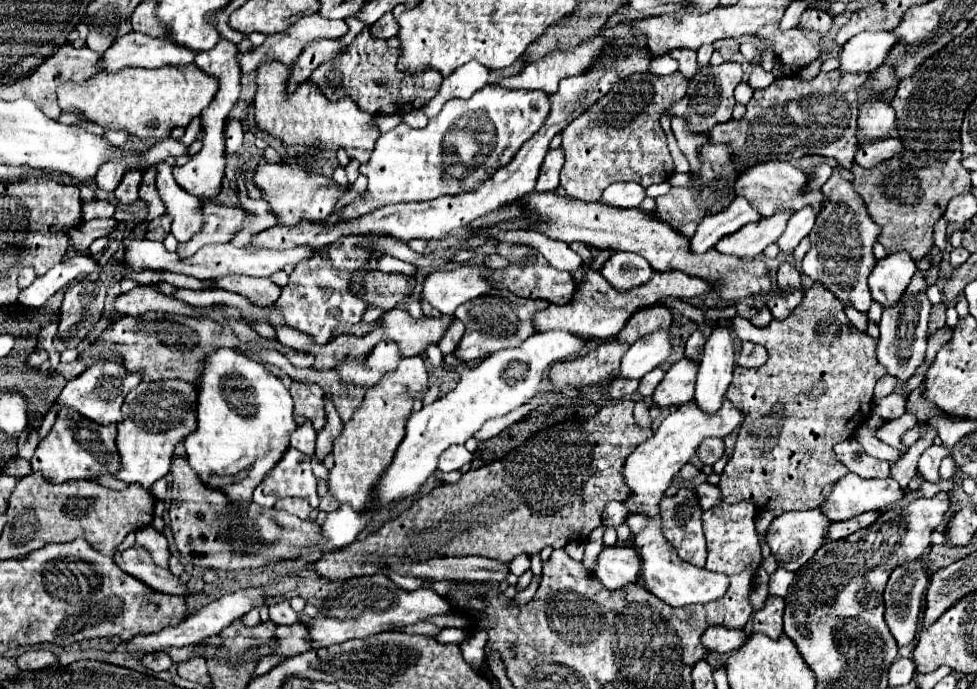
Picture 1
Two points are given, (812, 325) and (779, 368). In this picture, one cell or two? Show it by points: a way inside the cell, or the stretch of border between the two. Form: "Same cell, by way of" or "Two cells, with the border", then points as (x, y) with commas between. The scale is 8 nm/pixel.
Same cell, by way of (792, 361)

